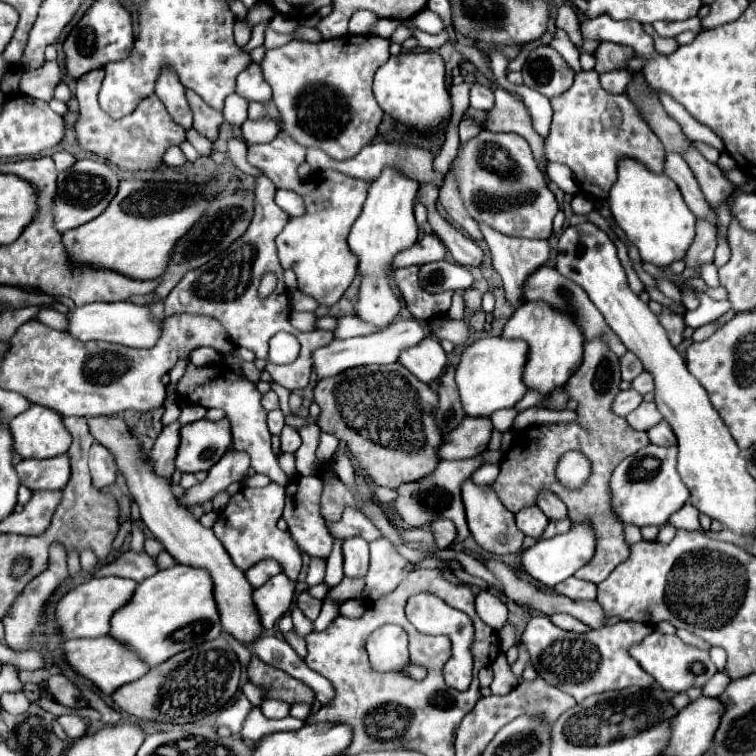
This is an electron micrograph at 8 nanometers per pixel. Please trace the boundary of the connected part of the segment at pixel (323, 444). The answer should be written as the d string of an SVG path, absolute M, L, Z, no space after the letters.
M322 432L322 436L320 436L320 444L318 444L318 452L316 452L318 460L320 460L320 462L332 460L336 446L338 446L338 440L336 440L332 434L324 434L324 432Z

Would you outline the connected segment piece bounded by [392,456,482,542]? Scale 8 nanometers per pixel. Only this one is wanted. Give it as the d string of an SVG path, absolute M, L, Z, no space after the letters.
M480 456L476 458L468 458L468 460L454 460L454 462L440 462L436 466L434 472L430 472L428 476L424 476L422 480L416 480L416 482L408 482L408 484L400 484L396 488L398 496L396 500L392 502L394 504L394 510L396 514L404 520L404 524L412 526L412 528L422 528L422 526L430 526L432 520L436 518L448 518L456 524L456 530L458 530L458 540L464 542L470 532L468 532L468 526L466 526L466 514L464 514L464 504L462 504L462 498L460 498L460 488L462 488L462 482L474 472L478 470L482 464Z

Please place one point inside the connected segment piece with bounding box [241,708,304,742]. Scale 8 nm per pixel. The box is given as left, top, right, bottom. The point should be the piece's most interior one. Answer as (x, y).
(256, 726)

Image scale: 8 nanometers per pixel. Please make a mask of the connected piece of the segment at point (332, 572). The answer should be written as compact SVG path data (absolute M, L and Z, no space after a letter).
M335 540L332 552L327 558L326 577L324 583L328 584L330 588L338 585L343 577L343 554L342 554L342 540Z

